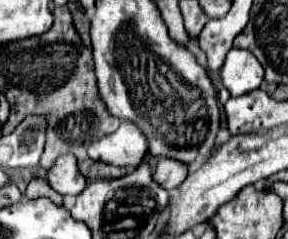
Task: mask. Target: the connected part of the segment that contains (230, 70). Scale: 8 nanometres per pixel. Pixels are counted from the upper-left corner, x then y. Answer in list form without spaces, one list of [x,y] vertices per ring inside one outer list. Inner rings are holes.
[[[230,49],[220,75],[230,95],[238,97],[260,87],[264,79],[264,69],[250,51]]]

